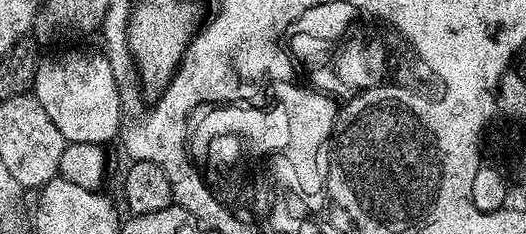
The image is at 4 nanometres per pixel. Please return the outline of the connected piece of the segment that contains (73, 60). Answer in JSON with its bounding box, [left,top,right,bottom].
[33,50,124,147]

